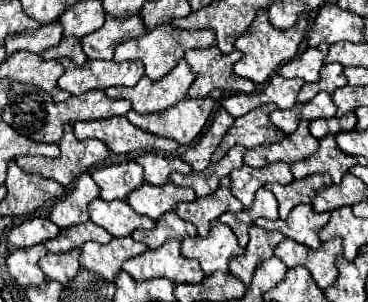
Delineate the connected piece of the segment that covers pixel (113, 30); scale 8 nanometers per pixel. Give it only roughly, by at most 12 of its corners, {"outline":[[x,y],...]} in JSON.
{"outline":[[140,17],[112,21],[84,37],[88,59],[110,61],[118,43],[142,37]]}

